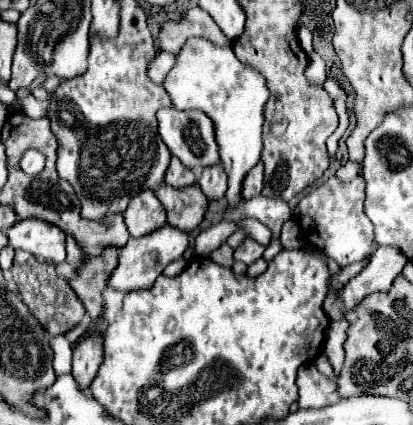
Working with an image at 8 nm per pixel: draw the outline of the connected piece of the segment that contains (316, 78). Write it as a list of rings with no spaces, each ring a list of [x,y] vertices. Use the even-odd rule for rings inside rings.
[[[311,55],[309,57],[309,65],[307,65],[307,69],[305,69],[305,75],[307,75],[307,79],[313,83],[313,85],[323,85],[325,83],[325,63],[323,63],[323,59],[319,57],[319,55]]]

